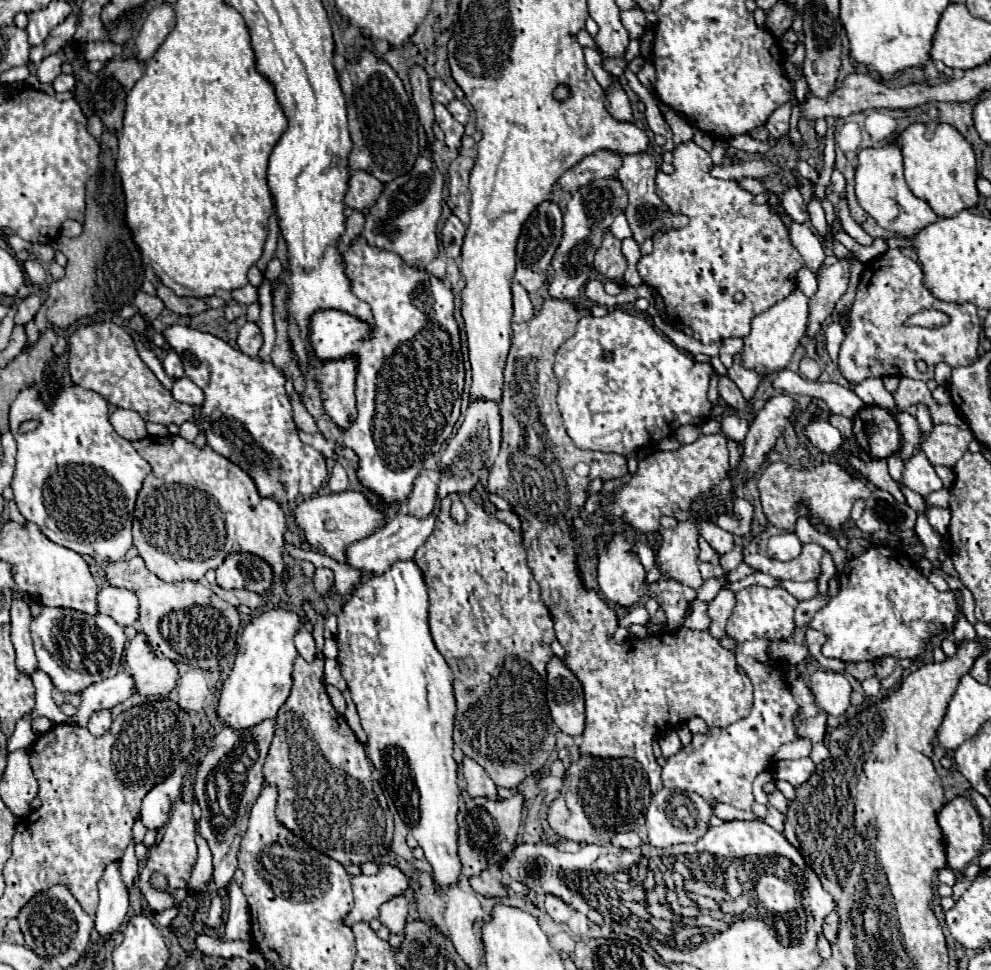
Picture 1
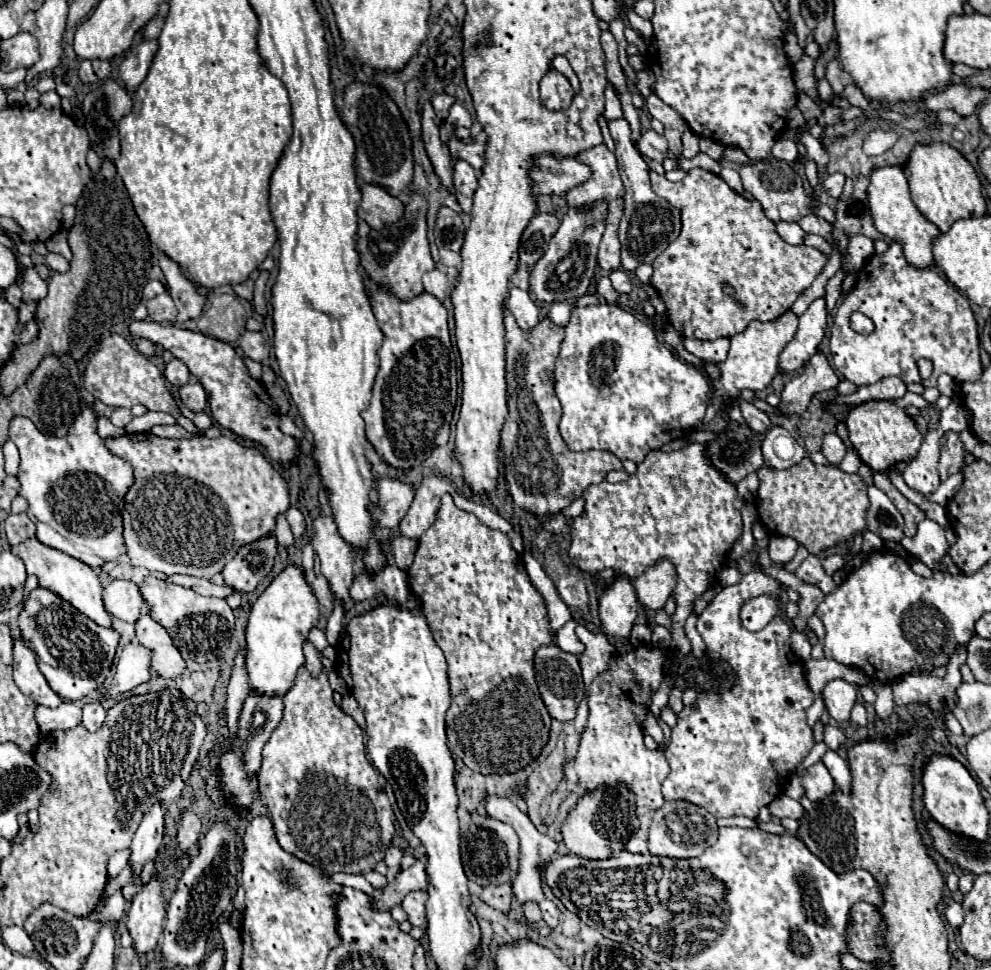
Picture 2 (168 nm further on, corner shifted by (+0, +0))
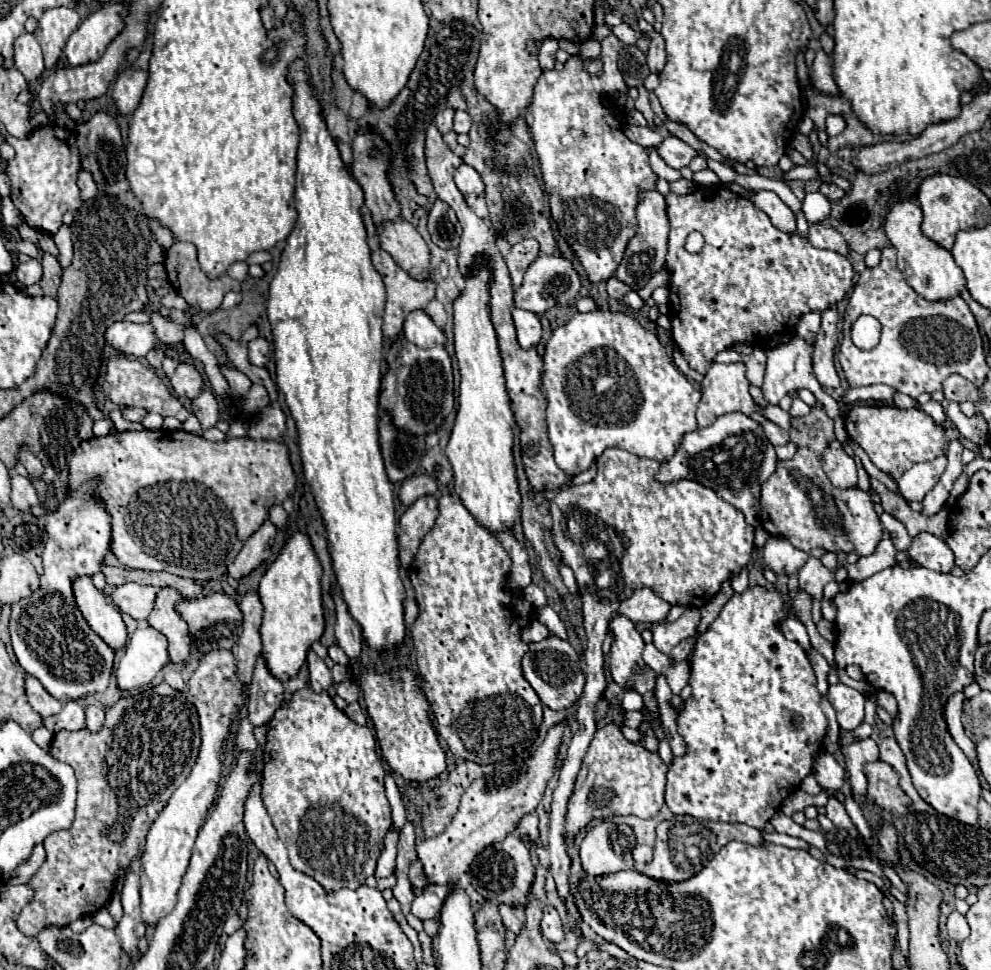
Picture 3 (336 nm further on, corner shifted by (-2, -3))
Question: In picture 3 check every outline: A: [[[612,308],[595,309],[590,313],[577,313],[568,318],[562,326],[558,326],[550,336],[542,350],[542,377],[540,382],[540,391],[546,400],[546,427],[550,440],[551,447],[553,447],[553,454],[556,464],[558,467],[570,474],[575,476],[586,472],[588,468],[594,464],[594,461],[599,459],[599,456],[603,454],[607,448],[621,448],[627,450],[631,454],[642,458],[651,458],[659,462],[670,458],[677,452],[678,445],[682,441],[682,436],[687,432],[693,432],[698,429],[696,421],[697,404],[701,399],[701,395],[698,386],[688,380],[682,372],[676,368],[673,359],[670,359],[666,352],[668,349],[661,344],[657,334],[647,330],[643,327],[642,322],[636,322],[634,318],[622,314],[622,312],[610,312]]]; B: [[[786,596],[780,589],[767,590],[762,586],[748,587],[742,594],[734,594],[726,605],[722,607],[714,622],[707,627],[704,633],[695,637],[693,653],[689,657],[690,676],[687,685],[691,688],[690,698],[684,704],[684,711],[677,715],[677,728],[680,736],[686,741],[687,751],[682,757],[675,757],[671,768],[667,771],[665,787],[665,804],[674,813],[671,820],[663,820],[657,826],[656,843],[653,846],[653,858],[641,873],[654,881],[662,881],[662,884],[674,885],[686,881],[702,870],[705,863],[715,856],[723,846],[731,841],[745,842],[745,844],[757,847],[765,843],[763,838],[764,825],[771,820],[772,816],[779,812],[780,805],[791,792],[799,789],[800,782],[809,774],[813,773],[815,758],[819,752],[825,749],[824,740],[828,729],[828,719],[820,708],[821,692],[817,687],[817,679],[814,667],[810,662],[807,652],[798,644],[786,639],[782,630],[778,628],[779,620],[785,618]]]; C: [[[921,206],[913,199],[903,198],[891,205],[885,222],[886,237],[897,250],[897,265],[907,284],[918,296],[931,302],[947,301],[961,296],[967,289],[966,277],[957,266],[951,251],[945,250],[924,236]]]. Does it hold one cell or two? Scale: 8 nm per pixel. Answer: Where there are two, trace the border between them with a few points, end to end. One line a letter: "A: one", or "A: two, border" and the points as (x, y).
A: one
B: two, border (675, 815), (687, 814), (698, 819), (741, 822), (762, 831)
C: one

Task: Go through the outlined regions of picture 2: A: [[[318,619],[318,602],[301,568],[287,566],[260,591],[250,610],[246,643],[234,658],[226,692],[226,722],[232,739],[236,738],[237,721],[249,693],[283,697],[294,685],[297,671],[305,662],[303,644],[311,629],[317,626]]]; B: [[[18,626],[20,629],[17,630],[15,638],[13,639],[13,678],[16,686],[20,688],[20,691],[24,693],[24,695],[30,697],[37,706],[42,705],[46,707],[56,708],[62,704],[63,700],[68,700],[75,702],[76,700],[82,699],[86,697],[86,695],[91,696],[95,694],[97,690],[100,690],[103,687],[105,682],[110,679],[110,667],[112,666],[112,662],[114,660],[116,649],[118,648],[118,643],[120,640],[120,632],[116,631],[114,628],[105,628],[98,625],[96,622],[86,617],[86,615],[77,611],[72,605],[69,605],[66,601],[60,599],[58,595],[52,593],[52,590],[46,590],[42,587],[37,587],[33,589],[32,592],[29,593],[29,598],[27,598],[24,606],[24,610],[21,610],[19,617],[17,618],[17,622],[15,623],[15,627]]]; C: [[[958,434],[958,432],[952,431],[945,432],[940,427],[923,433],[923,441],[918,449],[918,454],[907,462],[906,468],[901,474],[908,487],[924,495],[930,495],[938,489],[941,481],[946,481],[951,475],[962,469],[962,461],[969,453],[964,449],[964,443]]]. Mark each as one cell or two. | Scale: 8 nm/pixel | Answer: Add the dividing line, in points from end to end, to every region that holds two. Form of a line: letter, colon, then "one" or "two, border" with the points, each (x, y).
A: two, border (244, 647), (244, 668), (246, 670), (249, 692)
B: two, border (18, 632), (35, 655), (39, 671), (62, 700)
C: two, border (945, 432), (938, 447), (939, 457), (936, 467), (941, 480)

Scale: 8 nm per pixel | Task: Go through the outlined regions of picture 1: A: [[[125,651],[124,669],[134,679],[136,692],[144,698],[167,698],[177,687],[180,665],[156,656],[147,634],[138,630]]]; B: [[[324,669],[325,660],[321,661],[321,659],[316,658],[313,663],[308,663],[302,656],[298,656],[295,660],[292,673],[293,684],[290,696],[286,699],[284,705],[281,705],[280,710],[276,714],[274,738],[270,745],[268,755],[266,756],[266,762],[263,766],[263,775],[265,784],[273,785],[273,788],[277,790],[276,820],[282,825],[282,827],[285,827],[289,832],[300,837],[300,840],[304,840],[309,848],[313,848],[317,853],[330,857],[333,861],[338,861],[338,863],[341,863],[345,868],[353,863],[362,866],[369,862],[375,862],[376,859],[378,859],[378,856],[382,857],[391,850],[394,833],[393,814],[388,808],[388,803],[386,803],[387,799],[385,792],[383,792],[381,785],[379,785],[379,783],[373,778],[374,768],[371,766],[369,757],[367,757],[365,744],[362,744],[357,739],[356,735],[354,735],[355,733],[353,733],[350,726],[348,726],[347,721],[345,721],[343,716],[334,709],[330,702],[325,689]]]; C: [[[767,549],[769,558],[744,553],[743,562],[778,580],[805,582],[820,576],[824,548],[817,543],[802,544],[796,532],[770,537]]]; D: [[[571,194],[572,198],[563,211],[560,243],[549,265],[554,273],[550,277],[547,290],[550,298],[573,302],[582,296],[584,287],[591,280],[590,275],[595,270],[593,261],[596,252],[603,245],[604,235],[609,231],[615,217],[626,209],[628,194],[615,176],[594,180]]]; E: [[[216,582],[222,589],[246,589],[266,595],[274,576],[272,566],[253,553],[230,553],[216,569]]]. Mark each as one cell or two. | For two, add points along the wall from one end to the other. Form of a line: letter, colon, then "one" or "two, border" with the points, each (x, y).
A: one
B: one
C: two, border (802, 544), (796, 558), (787, 561), (777, 561), (769, 558)
D: one
E: one

